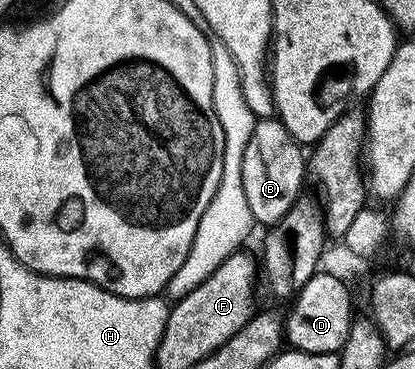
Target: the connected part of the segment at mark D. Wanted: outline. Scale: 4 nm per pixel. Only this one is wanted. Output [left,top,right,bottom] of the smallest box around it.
[285,272,351,353]

